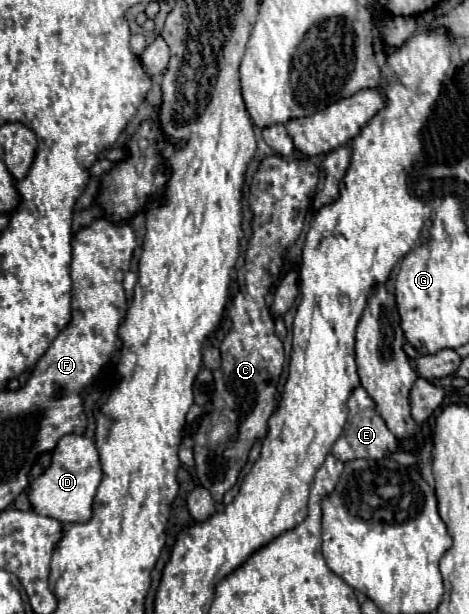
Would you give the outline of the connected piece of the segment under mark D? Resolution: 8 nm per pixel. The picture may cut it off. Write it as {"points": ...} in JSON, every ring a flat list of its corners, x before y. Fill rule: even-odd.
{"points":[[67,434,59,440,55,450,51,452,51,466,29,484,27,498,37,514,55,518,63,524,87,522,91,518,91,504,99,482,101,482,101,464,95,442,87,436]]}

